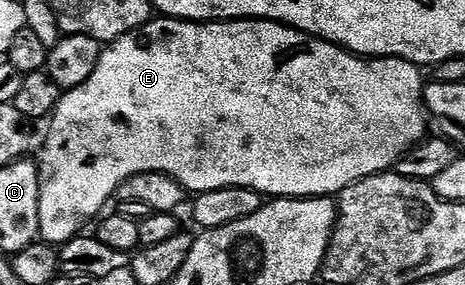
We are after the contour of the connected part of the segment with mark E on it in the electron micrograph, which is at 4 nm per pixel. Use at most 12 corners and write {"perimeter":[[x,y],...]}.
{"perimeter":[[152,18],[66,89],[40,237],[121,182],[338,197],[429,128],[420,65]]}

